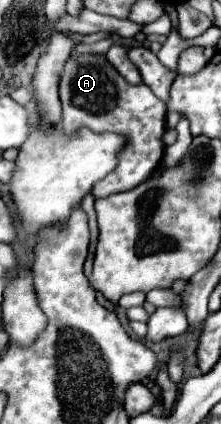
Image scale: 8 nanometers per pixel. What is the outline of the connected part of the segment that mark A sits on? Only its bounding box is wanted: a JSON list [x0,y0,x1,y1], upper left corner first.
[59,54,165,198]

